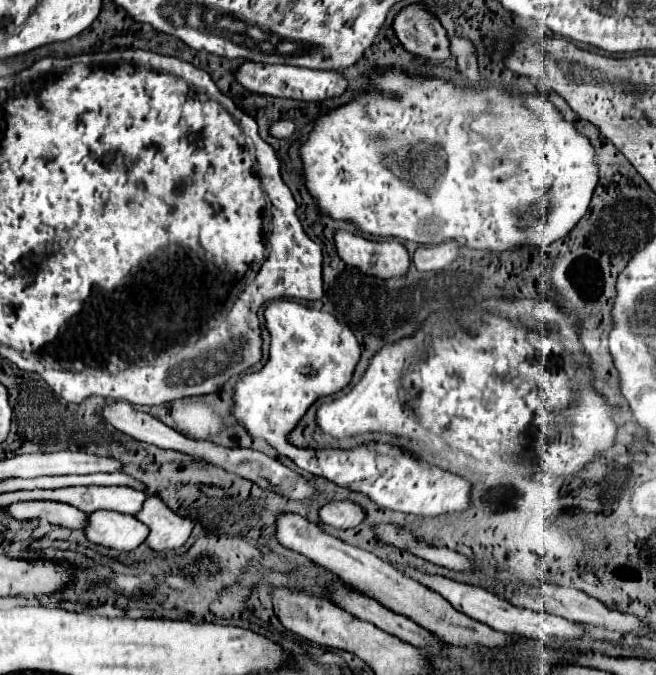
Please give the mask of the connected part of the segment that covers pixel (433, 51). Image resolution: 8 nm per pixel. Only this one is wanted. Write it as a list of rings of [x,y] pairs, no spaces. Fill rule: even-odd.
[[[411,4],[399,10],[393,20],[393,30],[405,50],[431,58],[431,60],[447,60],[449,52],[449,38],[437,16],[429,16],[421,4]]]

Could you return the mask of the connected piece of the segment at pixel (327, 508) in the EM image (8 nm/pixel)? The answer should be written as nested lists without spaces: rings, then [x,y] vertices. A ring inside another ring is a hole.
[[[335,500],[325,504],[319,510],[319,516],[325,524],[333,526],[333,528],[355,528],[357,524],[361,524],[367,518],[367,512],[351,500]]]

